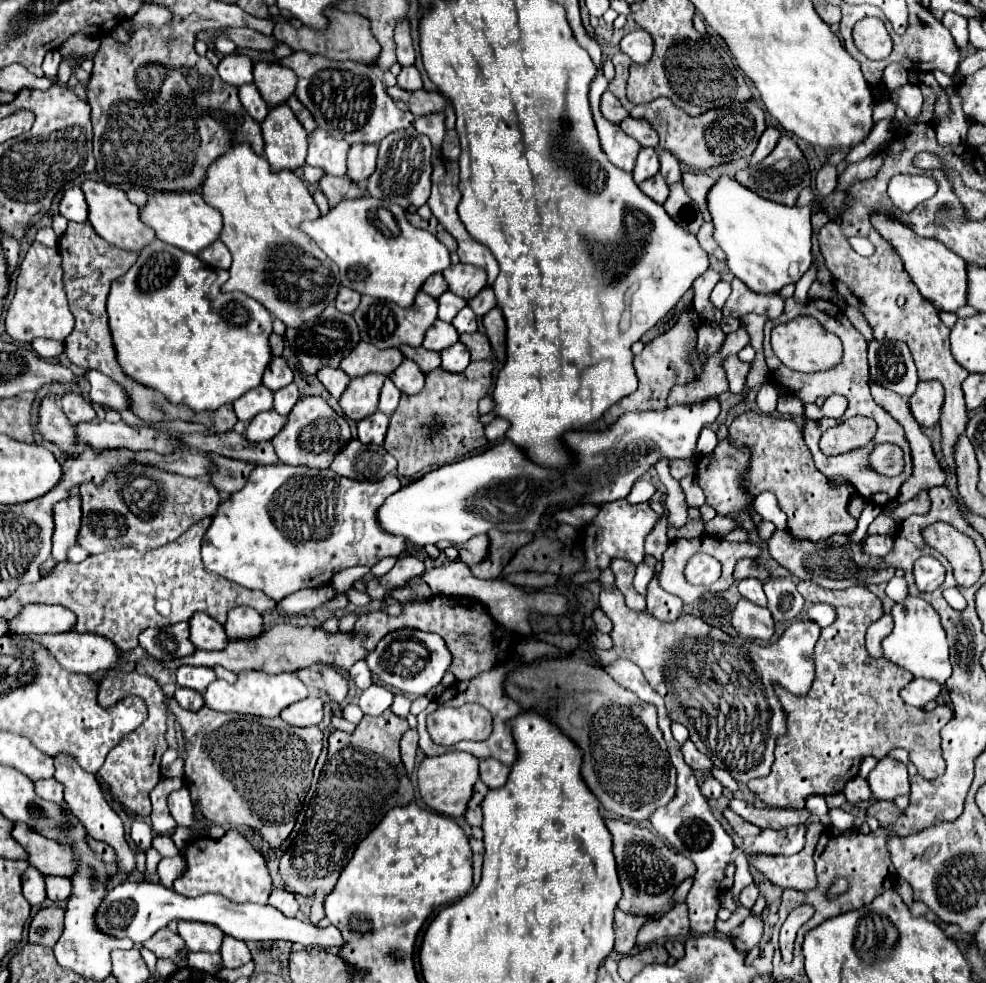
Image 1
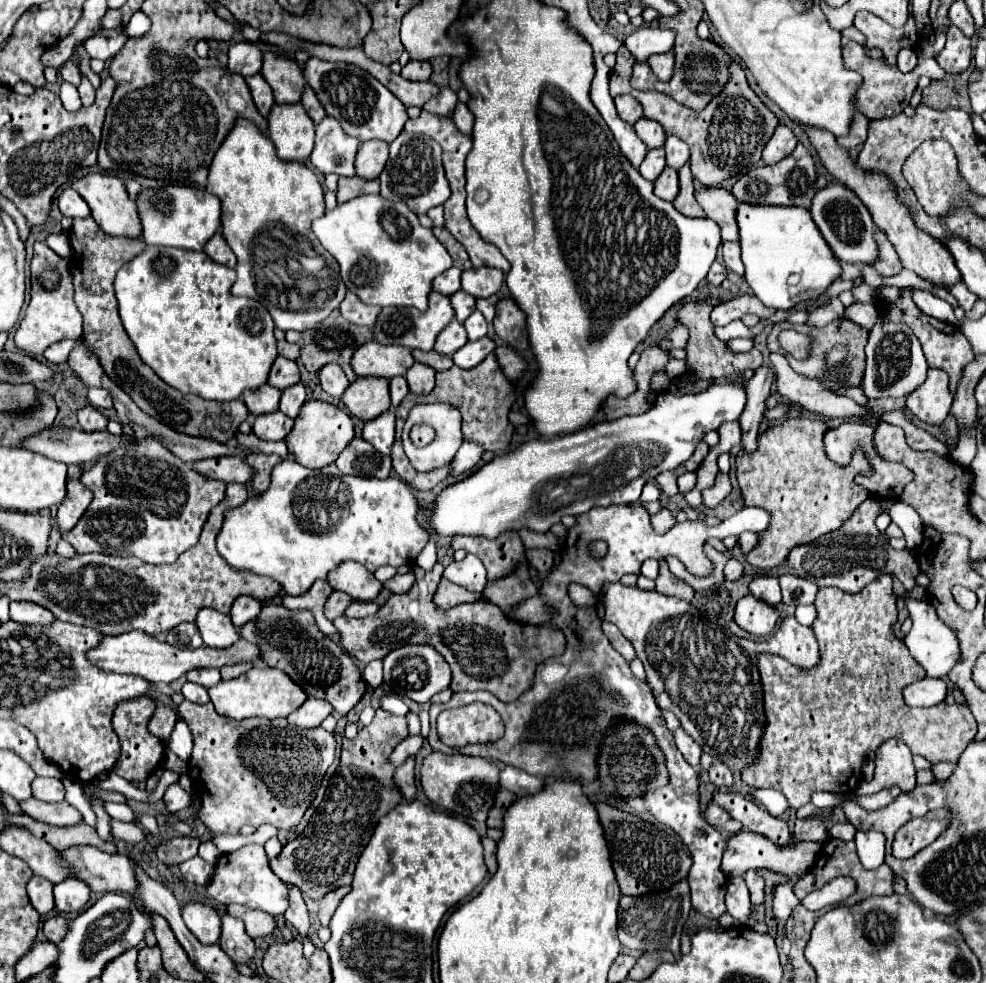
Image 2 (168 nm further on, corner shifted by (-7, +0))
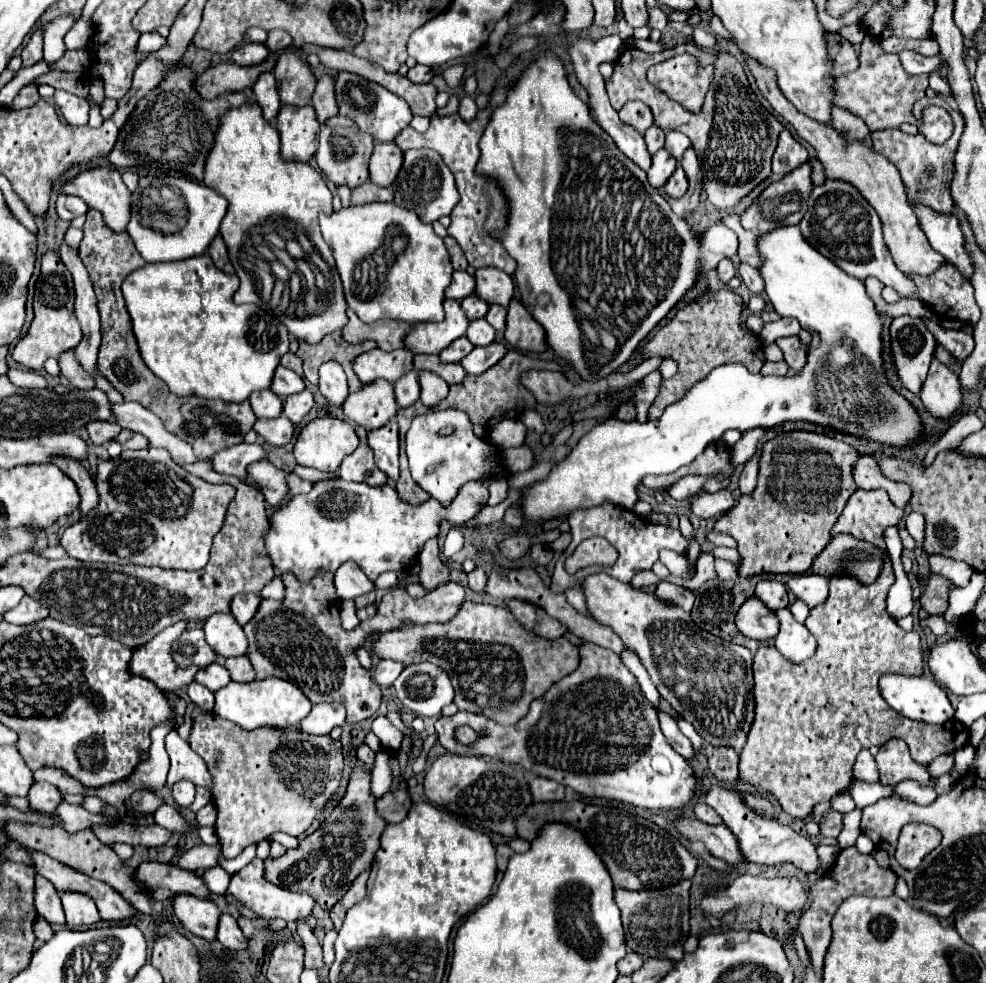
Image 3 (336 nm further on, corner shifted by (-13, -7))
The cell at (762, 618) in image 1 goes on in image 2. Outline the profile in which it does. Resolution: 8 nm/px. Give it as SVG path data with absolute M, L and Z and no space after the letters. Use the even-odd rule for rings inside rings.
M751 593L747 597L741 597L735 605L733 621L751 635L773 635L779 621L779 611L765 601L759 601Z

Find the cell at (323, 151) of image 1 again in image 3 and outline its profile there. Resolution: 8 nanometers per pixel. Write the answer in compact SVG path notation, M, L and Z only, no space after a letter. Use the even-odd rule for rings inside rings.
M335 116L331 120L327 120L325 124L321 124L321 140L319 140L319 148L315 154L317 166L323 170L323 174L333 182L333 184L345 184L349 188L357 188L363 182L369 180L369 170L367 170L367 162L373 150L373 138L365 136L355 124L353 120L345 118L345 116Z

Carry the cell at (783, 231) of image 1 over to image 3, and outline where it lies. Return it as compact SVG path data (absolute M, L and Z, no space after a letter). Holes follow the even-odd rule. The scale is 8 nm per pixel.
M781 226L773 228L771 232L765 232L757 240L757 250L761 256L759 274L765 282L765 294L769 302L773 304L775 312L779 316L791 316L797 318L801 328L819 334L821 344L831 348L831 358L807 358L807 368L803 368L795 376L761 376L751 374L741 364L725 364L721 368L715 368L707 378L703 378L699 384L695 384L683 400L669 404L661 418L649 420L649 422L623 422L617 418L609 418L601 424L597 424L591 432L587 432L579 444L559 462L553 462L551 472L545 480L537 480L521 490L521 498L517 500L519 512L523 516L523 524L539 526L549 520L561 520L567 518L569 512L575 512L579 508L593 508L601 506L605 502L611 502L613 506L633 510L633 506L639 502L637 488L643 482L645 476L663 476L673 474L681 466L691 464L709 442L715 442L723 436L725 430L749 430L757 426L775 428L789 420L807 420L821 426L833 426L839 430L847 430L851 434L867 436L871 440L877 440L887 446L907 446L909 442L917 440L921 436L921 422L915 412L915 408L901 398L893 388L889 388L883 366L881 366L881 318L875 312L875 304L865 294L865 286L861 280L845 274L837 264L833 264L829 258L819 254L815 246L811 246L805 236L801 234L799 226ZM859 358L859 364L867 364L871 368L871 376L863 370L863 374L857 372L855 360Z

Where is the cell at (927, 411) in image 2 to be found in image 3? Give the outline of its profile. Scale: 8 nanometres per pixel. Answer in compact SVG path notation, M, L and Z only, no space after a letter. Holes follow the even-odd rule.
M933 360L919 396L923 400L925 410L933 418L951 418L961 406L961 386L957 374L951 372L945 364Z

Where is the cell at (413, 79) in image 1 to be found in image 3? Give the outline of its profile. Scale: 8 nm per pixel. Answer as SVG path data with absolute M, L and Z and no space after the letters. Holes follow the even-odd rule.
M417 64L415 68L411 68L411 70L407 72L407 78L409 78L411 82L431 82L431 78L433 78L433 68L423 66L423 64Z

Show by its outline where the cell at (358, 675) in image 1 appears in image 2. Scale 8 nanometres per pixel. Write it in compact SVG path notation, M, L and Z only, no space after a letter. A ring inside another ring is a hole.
M371 661L363 669L363 679L375 689L383 683L383 663L381 661Z

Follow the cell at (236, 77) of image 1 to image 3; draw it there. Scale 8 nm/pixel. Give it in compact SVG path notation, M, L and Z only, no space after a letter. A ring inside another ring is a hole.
M245 42L241 44L231 60L237 64L237 66L243 66L243 68L249 68L249 66L259 66L263 64L265 60L269 58L269 48L265 44L255 44L255 42Z

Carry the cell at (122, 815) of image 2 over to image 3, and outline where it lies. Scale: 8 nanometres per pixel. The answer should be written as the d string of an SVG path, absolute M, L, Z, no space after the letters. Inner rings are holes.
M87 796L85 802L83 802L83 808L89 810L91 814L101 814L103 808L105 808L105 802L101 798L97 798L97 796Z

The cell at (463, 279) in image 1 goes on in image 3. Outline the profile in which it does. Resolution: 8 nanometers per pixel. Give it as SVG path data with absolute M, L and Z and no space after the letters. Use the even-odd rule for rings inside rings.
M481 268L475 272L475 294L485 300L487 304L499 304L499 306L507 306L515 286L513 286L513 278L509 274L505 274L503 270L497 268Z

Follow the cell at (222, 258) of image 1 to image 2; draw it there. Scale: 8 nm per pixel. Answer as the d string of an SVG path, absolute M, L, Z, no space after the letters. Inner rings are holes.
M215 233L215 237L211 237L211 241L207 241L207 245L203 247L203 251L205 251L215 263L221 263L221 265L227 265L227 267L235 267L235 265L237 265L237 259L235 259L235 255L231 253L229 245L223 241L223 235L221 235L221 233Z

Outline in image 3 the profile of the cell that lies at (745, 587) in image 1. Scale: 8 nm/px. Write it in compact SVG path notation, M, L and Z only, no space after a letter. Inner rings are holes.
M761 580L755 588L755 596L763 600L763 604L767 604L771 610L781 610L789 606L787 588L777 580Z

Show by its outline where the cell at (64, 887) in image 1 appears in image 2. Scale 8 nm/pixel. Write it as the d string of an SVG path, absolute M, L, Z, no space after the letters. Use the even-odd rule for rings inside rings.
M65 879L63 883L55 885L53 891L55 891L55 905L59 913L73 913L83 909L91 895L91 889L87 889L83 881L75 881L75 879Z

